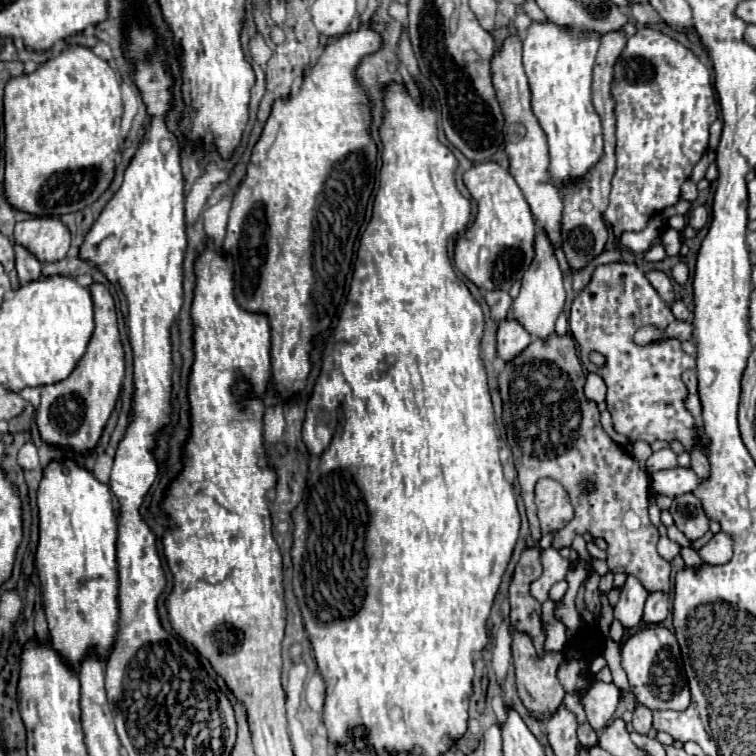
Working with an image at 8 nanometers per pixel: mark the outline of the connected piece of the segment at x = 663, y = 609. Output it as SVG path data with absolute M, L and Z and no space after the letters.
M664 592L649 594L644 606L644 622L646 624L660 624L670 611L670 599Z

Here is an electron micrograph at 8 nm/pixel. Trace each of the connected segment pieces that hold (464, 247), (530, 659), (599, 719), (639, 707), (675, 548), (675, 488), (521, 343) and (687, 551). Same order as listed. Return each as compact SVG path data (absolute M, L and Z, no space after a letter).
M482 162L482 164L474 164L468 172L464 172L462 176L470 196L476 200L478 212L476 218L472 222L472 226L468 226L454 244L454 264L456 268L478 288L482 290L504 290L508 292L510 286L522 278L522 274L528 270L532 256L534 256L534 218L532 212L528 208L528 202L524 198L524 194L520 192L516 180L512 178L512 174L504 168L500 168L496 162Z
M510 628L510 636L512 636L512 658L514 658L514 668L516 668L518 696L520 696L522 704L532 712L534 718L546 720L552 712L556 712L556 708L560 706L560 702L566 694L560 680L558 680L558 670L564 662L564 654L562 652L550 652L542 658L538 658L534 644L532 644L532 638L526 632Z
M596 680L580 700L586 712L588 724L594 730L602 730L614 718L618 700L620 700L620 690L616 688L614 682L606 684L606 682Z
M636 704L632 726L634 726L636 732L648 734L650 728L652 728L652 710L648 706L644 706L644 704Z
M664 536L664 538L660 538L660 542L658 542L658 554L660 554L664 560L672 560L672 558L676 558L676 556L680 554L680 546L678 546L676 542L672 542L668 536Z
M672 468L672 470L662 470L650 474L650 486L656 490L660 496L676 498L688 492L694 492L700 486L698 476L692 472L692 468Z
M506 318L498 326L498 354L504 362L512 360L516 352L522 352L532 342L530 332L514 318Z
M682 548L682 558L684 558L688 568L700 568L704 564L700 554L696 550L692 550L692 548Z

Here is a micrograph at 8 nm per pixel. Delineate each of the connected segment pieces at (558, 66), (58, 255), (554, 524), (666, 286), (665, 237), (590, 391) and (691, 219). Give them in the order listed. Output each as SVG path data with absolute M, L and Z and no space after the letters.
M532 22L524 38L522 64L530 82L532 112L548 138L548 174L560 192L580 182L604 156L602 120L592 104L592 68L598 46L598 34L572 34L552 22Z
M30 218L18 222L14 238L40 262L62 260L70 248L70 230L58 218Z
M542 478L536 484L536 506L542 534L564 528L564 524L568 524L568 520L574 516L568 494L564 492L562 484L552 478Z
M648 270L648 272L646 272L646 278L648 278L650 284L654 286L654 290L662 296L662 300L670 304L672 298L674 298L674 292L672 292L672 284L670 284L668 276L666 276L664 272L660 272L660 270Z
M668 228L668 230L664 230L660 234L660 244L664 246L664 250L666 250L668 256L676 256L680 252L680 246L682 246L680 244L680 234L676 230Z
M588 374L584 392L586 392L586 396L588 396L590 400L602 402L602 400L606 398L606 384L604 384L604 380L602 380L598 374Z
M692 206L686 216L688 216L688 224L694 230L702 230L706 226L706 222L708 222L708 210L706 210L706 206Z

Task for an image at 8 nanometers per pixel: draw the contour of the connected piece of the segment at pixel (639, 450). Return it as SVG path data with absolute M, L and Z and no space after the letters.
M638 440L638 442L632 444L632 456L638 460L638 464L640 464L642 470L646 470L646 460L648 460L650 454L652 454L652 450L650 450L650 444L648 442Z

